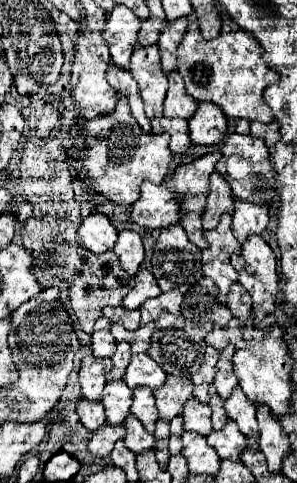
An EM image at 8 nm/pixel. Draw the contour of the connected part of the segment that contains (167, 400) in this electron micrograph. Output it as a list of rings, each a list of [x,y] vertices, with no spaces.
[[[167,375],[167,381],[155,389],[155,401],[159,409],[159,417],[163,421],[171,421],[175,415],[181,415],[183,403],[191,397],[191,381],[181,375]]]

